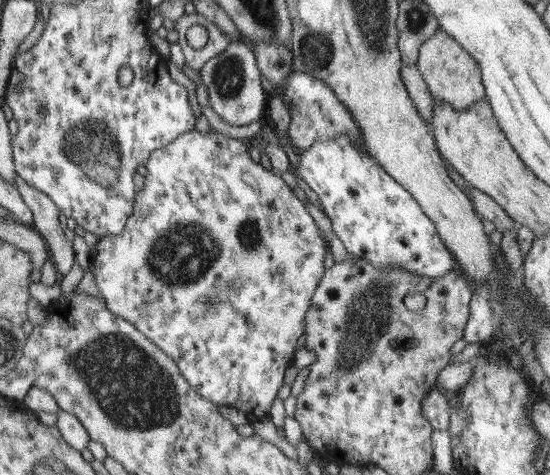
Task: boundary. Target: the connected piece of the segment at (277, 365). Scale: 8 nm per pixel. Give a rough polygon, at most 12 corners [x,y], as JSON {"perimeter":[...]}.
{"perimeter":[[214,129],[154,150],[99,296],[270,417],[327,249]]}

